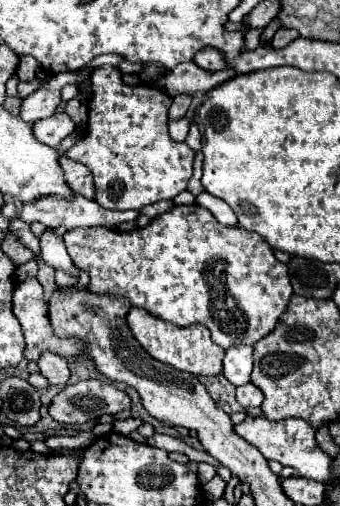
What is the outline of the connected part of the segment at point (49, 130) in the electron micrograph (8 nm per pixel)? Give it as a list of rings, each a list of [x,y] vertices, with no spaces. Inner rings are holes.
[[[54,113],[48,119],[42,119],[34,125],[34,137],[48,145],[48,147],[58,147],[64,137],[68,137],[74,131],[74,123],[66,113]]]

